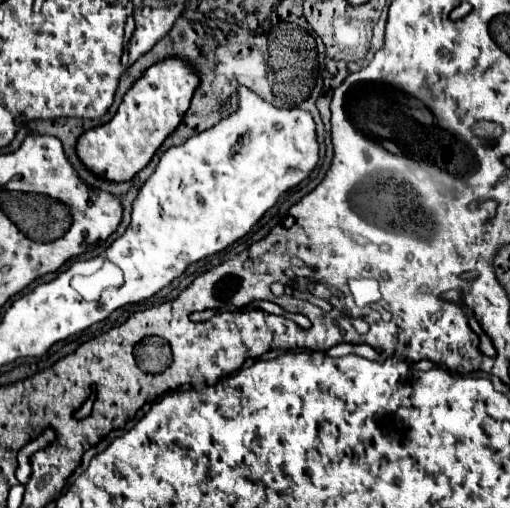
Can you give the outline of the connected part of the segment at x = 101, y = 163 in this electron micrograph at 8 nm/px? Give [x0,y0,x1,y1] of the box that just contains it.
[76,58,198,182]

